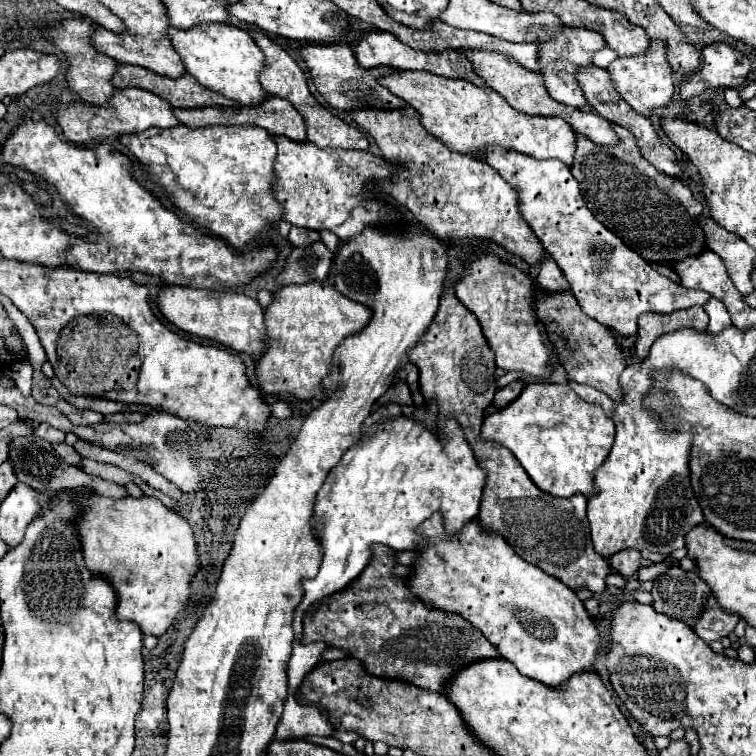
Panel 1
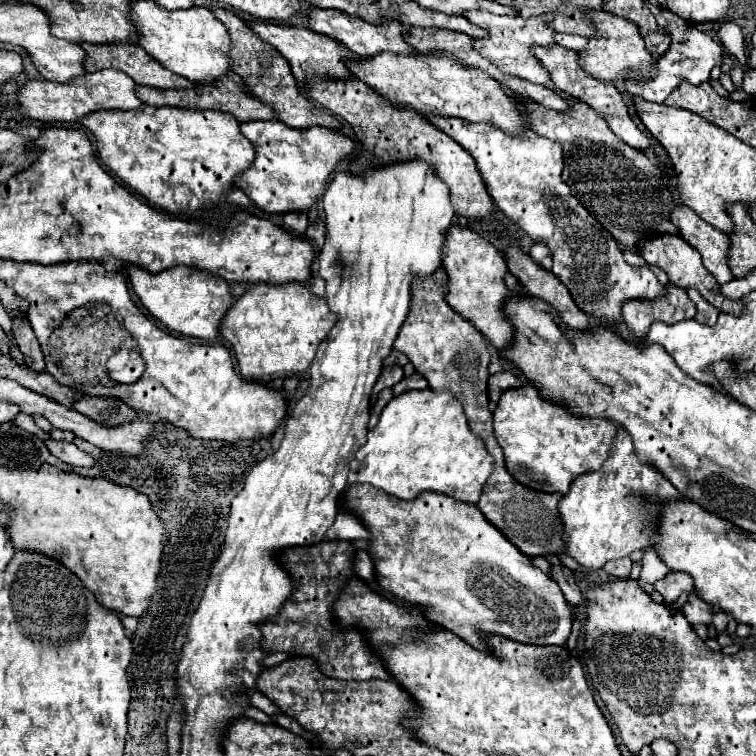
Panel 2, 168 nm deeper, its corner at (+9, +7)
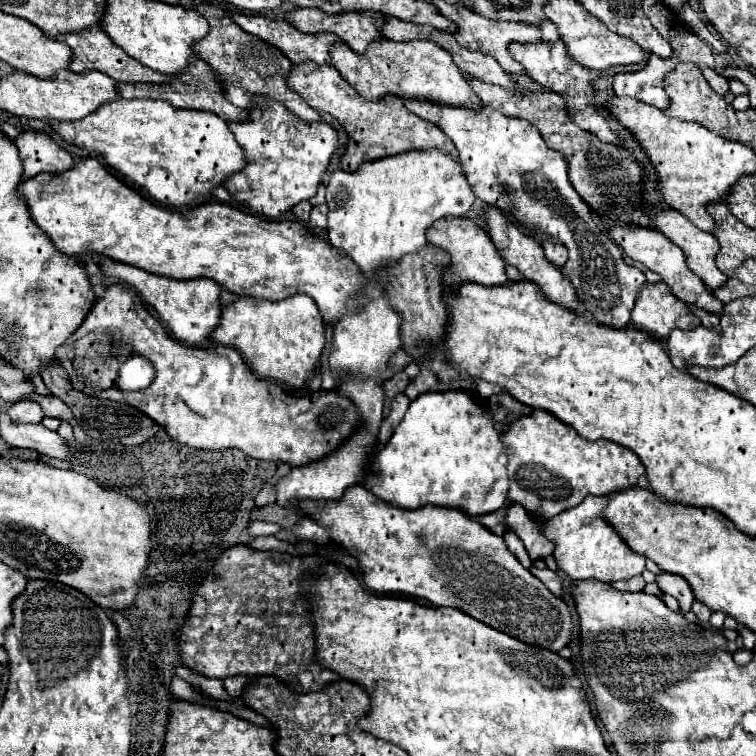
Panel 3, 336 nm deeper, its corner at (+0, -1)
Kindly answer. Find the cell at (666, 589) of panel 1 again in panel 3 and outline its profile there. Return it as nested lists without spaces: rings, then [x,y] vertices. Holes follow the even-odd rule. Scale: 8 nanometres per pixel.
[[[660,572],[660,574],[656,576],[656,584],[660,586],[660,590],[662,590],[664,594],[670,594],[670,596],[674,596],[674,598],[678,600],[680,610],[690,610],[690,608],[692,608],[694,594],[692,594],[690,584],[688,584],[682,576]]]

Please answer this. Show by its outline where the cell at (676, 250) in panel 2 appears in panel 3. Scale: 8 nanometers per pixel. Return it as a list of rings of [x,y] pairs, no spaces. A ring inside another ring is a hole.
[[[612,226],[610,236],[626,252],[626,256],[630,256],[632,260],[642,262],[646,268],[658,272],[662,276],[662,280],[670,286],[670,290],[674,292],[676,298],[680,298],[686,304],[694,304],[694,306],[698,306],[702,310],[714,312],[714,314],[724,312],[724,304],[712,292],[706,290],[704,282],[698,276],[694,276],[690,272],[684,252],[678,246],[674,246],[674,242],[666,240],[666,236],[662,236],[662,232],[652,230],[652,228],[638,228],[638,226]]]

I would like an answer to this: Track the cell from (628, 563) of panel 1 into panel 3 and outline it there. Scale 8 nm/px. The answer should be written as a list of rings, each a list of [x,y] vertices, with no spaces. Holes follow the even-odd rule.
[[[641,575],[634,576],[634,578],[630,578],[630,580],[626,580],[626,582],[622,582],[622,580],[618,580],[618,582],[614,582],[612,586],[616,588],[616,590],[624,590],[624,592],[639,592],[643,591],[646,582],[644,581]]]

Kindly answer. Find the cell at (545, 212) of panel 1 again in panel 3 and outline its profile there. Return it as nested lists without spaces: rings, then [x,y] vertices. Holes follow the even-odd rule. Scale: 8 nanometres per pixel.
[[[426,100],[402,102],[422,120],[434,122],[456,144],[466,180],[476,198],[512,214],[530,230],[542,230],[568,248],[570,256],[562,266],[562,274],[576,288],[582,308],[604,326],[624,328],[636,296],[646,284],[646,276],[636,266],[628,266],[622,260],[622,252],[610,238],[608,228],[592,216],[590,206],[582,202],[578,192],[572,188],[568,180],[568,164],[562,152],[552,150],[530,122],[508,118],[490,106],[484,106],[480,112],[472,112],[466,108],[438,106]]]

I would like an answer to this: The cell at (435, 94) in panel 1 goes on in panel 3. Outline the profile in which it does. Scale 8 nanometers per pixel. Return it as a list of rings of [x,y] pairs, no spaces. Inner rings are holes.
[[[374,42],[364,56],[358,56],[346,44],[334,44],[330,48],[330,56],[332,66],[346,78],[350,86],[358,88],[358,94],[366,100],[384,100],[386,96],[398,96],[410,100],[428,100],[454,108],[484,108],[482,100],[478,100],[476,92],[468,84],[466,74],[462,74],[454,64],[450,52],[442,50],[434,42]]]

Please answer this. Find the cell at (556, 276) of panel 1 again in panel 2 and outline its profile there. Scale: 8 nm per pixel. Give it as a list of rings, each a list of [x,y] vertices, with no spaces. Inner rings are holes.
[[[533,244],[531,246],[531,250],[529,250],[529,256],[537,262],[537,264],[541,264],[543,268],[551,268],[551,250],[545,246],[545,244]]]

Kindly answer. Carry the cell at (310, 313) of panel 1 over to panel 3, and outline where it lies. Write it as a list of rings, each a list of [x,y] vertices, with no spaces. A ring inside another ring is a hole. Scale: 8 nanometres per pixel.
[[[306,294],[290,296],[282,302],[264,298],[238,298],[234,304],[222,308],[222,318],[212,340],[230,346],[248,360],[250,370],[260,378],[272,378],[288,388],[302,388],[314,374],[326,346],[326,324],[318,306]]]

